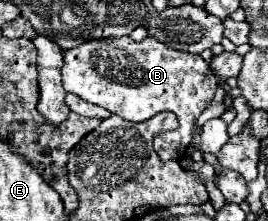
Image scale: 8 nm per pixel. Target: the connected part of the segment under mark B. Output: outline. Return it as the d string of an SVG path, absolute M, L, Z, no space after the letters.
M109 37L65 51L63 87L67 93L75 93L129 121L145 121L159 111L173 111L179 119L179 127L157 135L153 147L161 161L179 161L189 147L193 123L215 97L217 77L199 55L171 49L153 37L145 37L139 43L131 37Z

